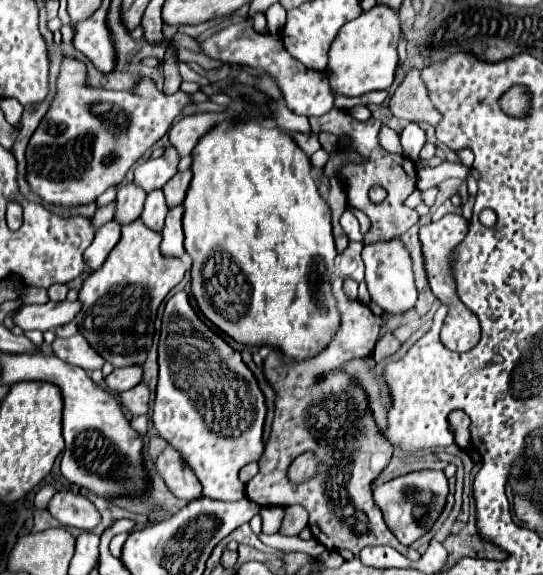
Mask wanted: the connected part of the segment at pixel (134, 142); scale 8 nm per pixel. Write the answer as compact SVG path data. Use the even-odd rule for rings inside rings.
M63 61L59 75L57 97L43 117L41 125L33 133L27 147L27 181L31 189L47 203L59 205L83 205L95 201L107 187L119 185L125 179L129 167L139 161L171 127L177 115L183 113L187 105L193 105L189 93L177 91L175 95L165 95L155 89L151 79L143 79L135 91L109 91L109 89L91 89L85 85L85 63L81 61Z

